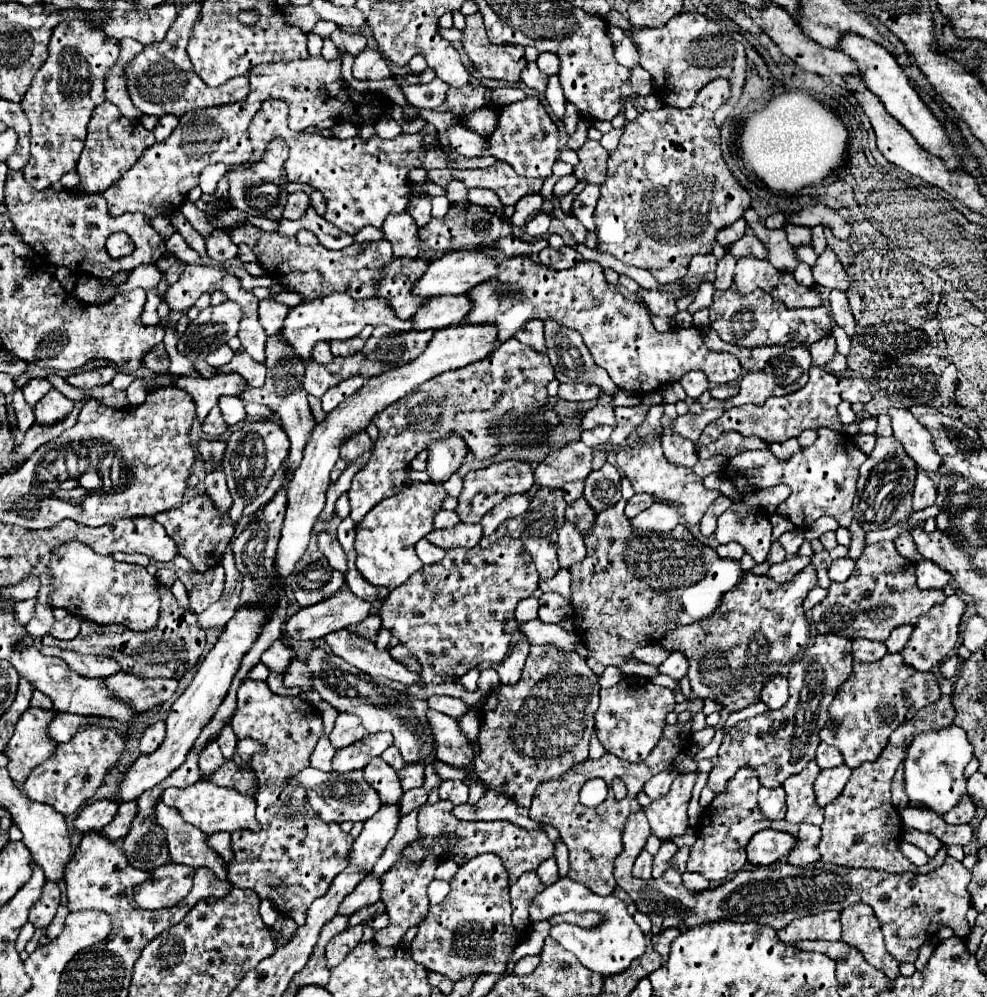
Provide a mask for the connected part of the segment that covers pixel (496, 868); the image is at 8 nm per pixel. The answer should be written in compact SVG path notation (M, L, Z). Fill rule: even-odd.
M498 855L470 859L456 871L450 887L448 897L440 905L432 905L426 921L418 925L418 935L410 943L414 961L452 981L482 973L502 975L512 951L522 941L510 919L510 887L502 859Z

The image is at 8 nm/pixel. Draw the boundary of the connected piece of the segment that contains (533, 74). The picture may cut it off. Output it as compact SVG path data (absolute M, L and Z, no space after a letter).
M528 63L528 67L524 69L522 73L522 83L530 89L536 89L538 93L544 93L546 91L546 83L548 83L548 77L542 75L536 67L536 63Z

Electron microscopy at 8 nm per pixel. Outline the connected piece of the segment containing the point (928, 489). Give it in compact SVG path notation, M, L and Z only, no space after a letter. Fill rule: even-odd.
M918 473L916 487L914 487L914 511L930 507L930 505L934 505L934 501L936 501L936 487L934 487L932 479L924 473Z

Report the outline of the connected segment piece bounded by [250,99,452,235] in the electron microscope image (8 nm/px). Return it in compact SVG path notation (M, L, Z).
M268 99L262 103L262 109L254 115L250 123L250 141L254 145L254 157L260 159L266 145L282 137L290 147L290 157L286 161L286 177L292 183L306 183L312 189L318 189L326 201L324 219L348 235L356 235L362 227L382 227L384 219L390 213L402 213L408 205L410 179L408 173L414 167L422 169L442 169L452 161L438 147L426 153L422 149L422 137L426 129L434 129L434 125L426 123L424 129L416 135L400 133L394 139L380 139L376 135L370 141L362 143L358 137L352 139L334 139L322 137L318 133L294 133L288 127L288 105L282 99Z

